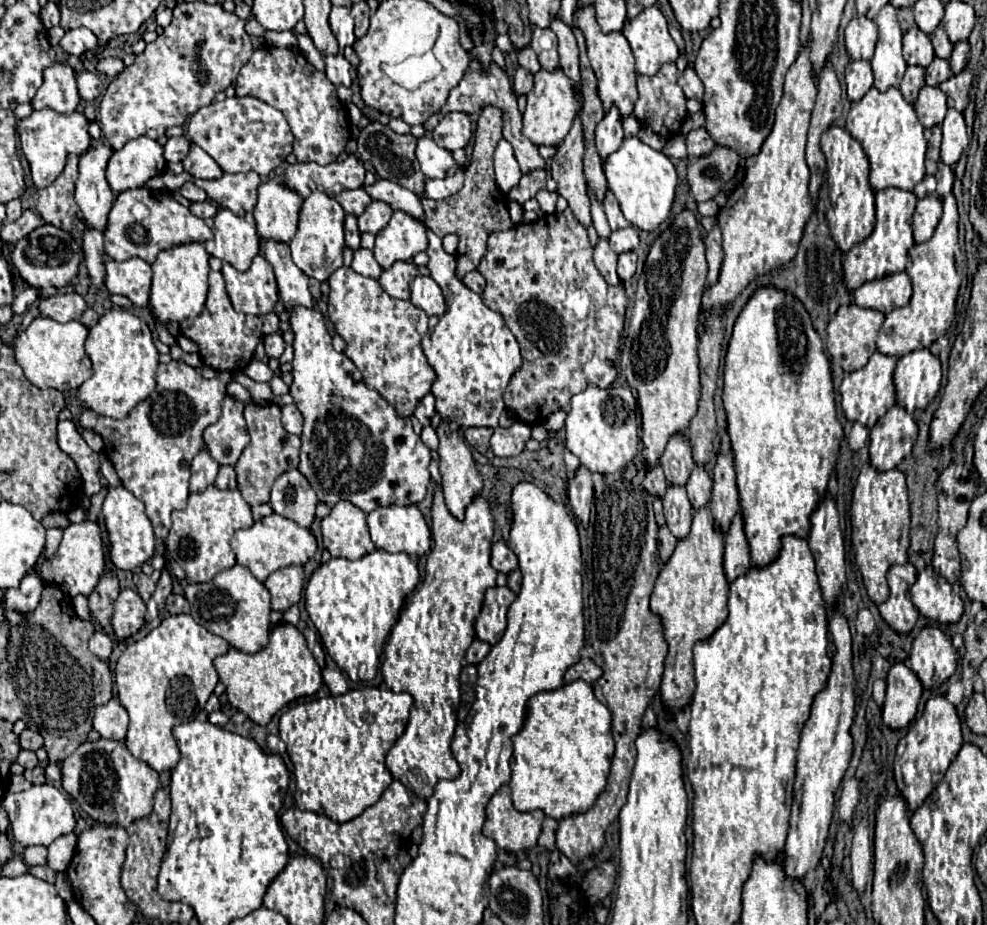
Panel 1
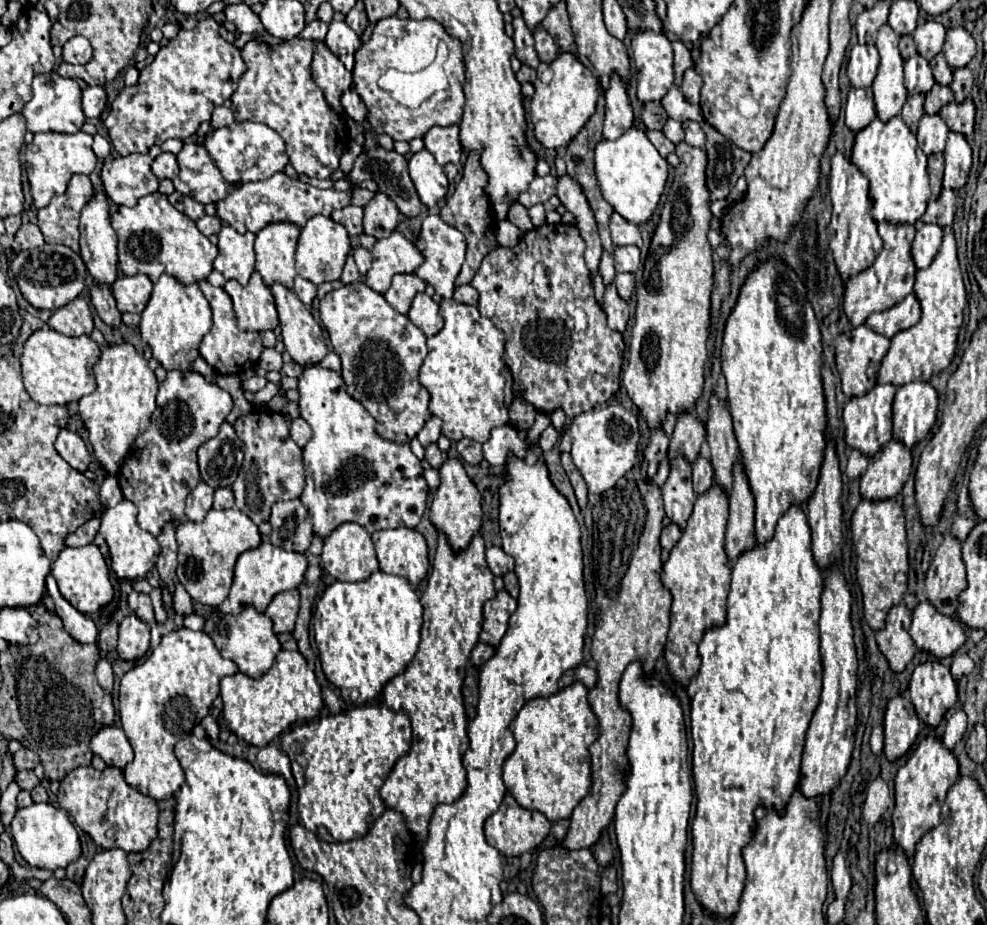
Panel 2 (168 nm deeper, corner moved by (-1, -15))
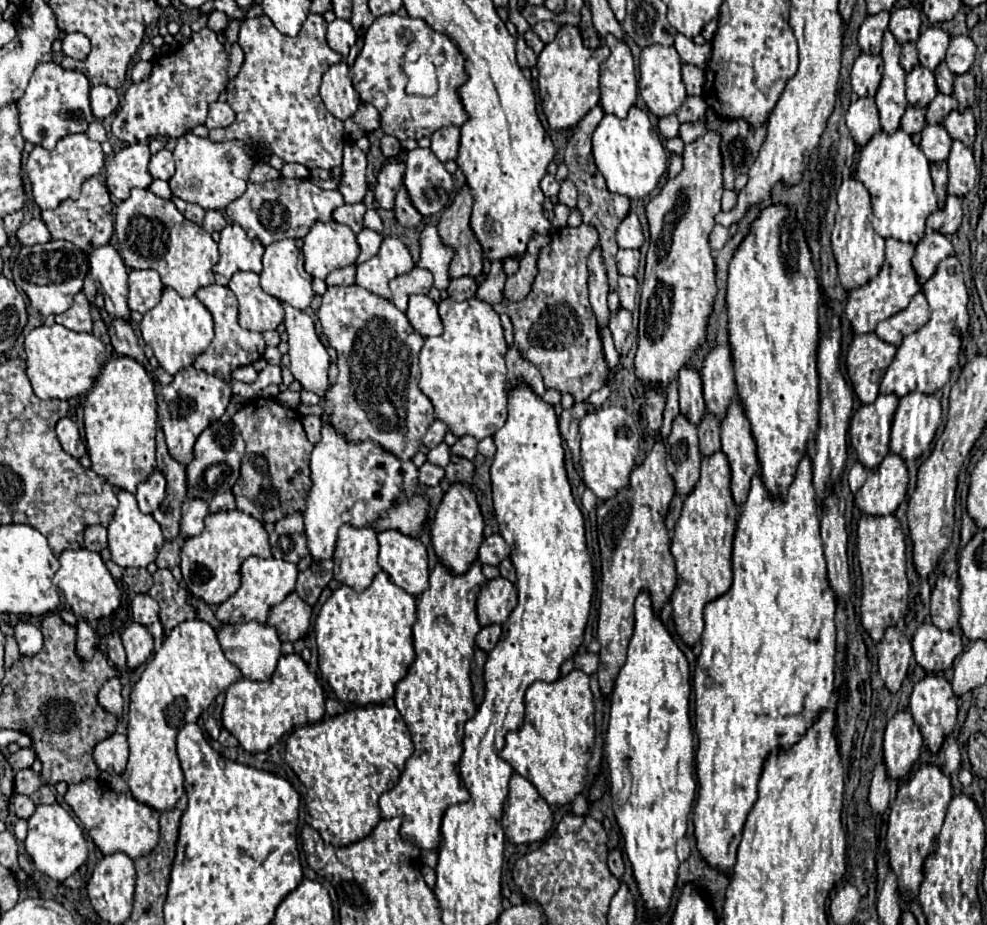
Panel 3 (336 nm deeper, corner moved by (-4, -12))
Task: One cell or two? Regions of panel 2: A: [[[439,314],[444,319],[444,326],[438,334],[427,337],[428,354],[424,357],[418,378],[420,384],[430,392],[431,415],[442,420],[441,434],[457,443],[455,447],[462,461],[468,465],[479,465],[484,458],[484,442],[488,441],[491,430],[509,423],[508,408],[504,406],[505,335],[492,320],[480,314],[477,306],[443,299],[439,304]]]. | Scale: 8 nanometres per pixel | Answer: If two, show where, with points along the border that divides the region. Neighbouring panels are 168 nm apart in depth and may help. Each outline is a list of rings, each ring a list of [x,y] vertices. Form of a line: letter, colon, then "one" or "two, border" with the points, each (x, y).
A: two, border (456, 442), (464, 437), (469, 437), (482, 445)

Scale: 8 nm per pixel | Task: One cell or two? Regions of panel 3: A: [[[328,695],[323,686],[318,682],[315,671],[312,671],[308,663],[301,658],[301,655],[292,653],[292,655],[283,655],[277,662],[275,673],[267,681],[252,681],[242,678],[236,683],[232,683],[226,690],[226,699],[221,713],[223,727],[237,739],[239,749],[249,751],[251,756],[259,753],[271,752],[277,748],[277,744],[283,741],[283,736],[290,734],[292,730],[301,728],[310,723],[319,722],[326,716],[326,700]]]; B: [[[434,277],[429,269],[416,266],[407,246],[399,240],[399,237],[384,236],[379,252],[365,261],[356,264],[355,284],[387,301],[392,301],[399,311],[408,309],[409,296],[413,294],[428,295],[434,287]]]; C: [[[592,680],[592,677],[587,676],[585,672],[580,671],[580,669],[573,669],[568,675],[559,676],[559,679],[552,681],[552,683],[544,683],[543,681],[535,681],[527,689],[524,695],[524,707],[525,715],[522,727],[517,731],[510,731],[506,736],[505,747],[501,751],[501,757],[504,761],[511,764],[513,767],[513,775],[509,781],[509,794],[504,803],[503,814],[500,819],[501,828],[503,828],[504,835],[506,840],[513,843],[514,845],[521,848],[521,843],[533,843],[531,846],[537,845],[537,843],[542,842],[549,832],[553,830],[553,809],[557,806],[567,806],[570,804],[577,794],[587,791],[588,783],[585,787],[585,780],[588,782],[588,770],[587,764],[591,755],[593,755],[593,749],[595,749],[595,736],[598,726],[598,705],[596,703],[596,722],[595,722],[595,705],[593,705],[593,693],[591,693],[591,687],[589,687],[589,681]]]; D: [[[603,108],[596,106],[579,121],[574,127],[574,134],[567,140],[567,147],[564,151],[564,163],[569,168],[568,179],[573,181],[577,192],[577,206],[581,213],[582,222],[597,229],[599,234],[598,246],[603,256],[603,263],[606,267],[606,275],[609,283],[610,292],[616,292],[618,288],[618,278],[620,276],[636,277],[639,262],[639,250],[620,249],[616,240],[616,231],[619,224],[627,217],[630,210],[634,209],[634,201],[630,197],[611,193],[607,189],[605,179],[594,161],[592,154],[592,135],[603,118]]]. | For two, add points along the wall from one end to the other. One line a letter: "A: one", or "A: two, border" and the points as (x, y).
A: one
B: two, border (415, 266), (407, 272), (398, 274), (388, 284), (391, 300)
C: two, border (514, 772), (516, 771), (522, 775), (552, 809)
D: two, border (619, 248), (615, 253), (615, 264), (619, 276)

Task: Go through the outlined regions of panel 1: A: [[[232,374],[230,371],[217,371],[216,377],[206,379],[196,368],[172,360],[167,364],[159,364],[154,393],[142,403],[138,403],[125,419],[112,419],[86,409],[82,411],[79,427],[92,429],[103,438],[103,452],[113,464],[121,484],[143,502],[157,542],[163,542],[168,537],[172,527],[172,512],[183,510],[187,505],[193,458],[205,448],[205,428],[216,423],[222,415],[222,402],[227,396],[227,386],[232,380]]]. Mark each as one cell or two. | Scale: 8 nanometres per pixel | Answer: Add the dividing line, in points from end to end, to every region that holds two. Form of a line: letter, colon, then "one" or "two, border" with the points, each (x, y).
A: one

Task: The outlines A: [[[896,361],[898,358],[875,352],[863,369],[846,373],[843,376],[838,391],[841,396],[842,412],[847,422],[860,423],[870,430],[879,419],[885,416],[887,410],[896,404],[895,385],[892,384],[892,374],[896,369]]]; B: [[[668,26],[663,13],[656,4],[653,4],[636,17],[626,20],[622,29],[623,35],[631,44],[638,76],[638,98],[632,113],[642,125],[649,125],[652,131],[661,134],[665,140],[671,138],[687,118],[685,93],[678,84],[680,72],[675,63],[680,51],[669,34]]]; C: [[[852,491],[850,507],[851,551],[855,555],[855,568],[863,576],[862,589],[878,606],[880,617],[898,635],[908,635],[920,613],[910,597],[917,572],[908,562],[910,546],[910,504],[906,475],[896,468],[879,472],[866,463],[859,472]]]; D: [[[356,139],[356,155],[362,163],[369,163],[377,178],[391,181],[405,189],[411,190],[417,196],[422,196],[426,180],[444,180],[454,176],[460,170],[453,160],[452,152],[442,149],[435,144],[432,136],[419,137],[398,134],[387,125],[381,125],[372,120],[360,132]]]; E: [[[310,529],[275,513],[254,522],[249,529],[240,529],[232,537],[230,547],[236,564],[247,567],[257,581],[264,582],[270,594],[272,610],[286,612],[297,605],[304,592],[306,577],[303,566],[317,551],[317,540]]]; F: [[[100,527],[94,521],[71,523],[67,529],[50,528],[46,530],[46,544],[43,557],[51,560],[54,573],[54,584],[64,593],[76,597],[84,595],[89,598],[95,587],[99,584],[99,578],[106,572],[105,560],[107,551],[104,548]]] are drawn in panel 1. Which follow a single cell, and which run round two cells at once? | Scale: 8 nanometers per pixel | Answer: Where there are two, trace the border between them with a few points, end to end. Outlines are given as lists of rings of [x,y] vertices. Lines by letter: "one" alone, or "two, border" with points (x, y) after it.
A: one
B: two, border (674, 62), (665, 63), (651, 75), (638, 76)
C: two, border (908, 562), (894, 564), (886, 572), (885, 578), (889, 587), (889, 594), (877, 605)
D: two, border (418, 139), (414, 149), (414, 157), (426, 179)
E: two, border (302, 566), (295, 564), (283, 566), (275, 570), (263, 581)
F: two, border (63, 530), (56, 553), (51, 560)

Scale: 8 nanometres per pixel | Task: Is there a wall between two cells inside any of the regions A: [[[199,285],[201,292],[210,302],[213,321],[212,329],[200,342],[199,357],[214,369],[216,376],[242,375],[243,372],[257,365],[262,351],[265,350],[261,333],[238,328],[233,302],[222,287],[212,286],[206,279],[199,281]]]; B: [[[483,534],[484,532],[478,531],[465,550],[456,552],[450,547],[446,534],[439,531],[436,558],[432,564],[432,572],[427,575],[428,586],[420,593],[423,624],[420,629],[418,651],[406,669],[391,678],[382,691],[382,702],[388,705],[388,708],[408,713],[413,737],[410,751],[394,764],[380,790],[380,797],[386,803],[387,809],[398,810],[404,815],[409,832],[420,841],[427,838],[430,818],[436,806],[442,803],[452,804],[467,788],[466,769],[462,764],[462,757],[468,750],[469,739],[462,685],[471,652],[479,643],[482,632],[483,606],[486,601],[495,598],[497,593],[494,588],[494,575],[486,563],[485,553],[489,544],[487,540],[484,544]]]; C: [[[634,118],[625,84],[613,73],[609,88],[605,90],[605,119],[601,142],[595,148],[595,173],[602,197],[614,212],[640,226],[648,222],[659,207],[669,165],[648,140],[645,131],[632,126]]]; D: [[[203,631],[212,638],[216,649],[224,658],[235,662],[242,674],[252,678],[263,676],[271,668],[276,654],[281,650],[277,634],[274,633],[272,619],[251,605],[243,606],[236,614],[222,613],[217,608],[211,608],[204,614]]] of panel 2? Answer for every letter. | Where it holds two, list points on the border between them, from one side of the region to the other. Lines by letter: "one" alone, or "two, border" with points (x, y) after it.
A: one
B: one
C: two, border (632, 127), (613, 140), (603, 139), (601, 141)
D: one

